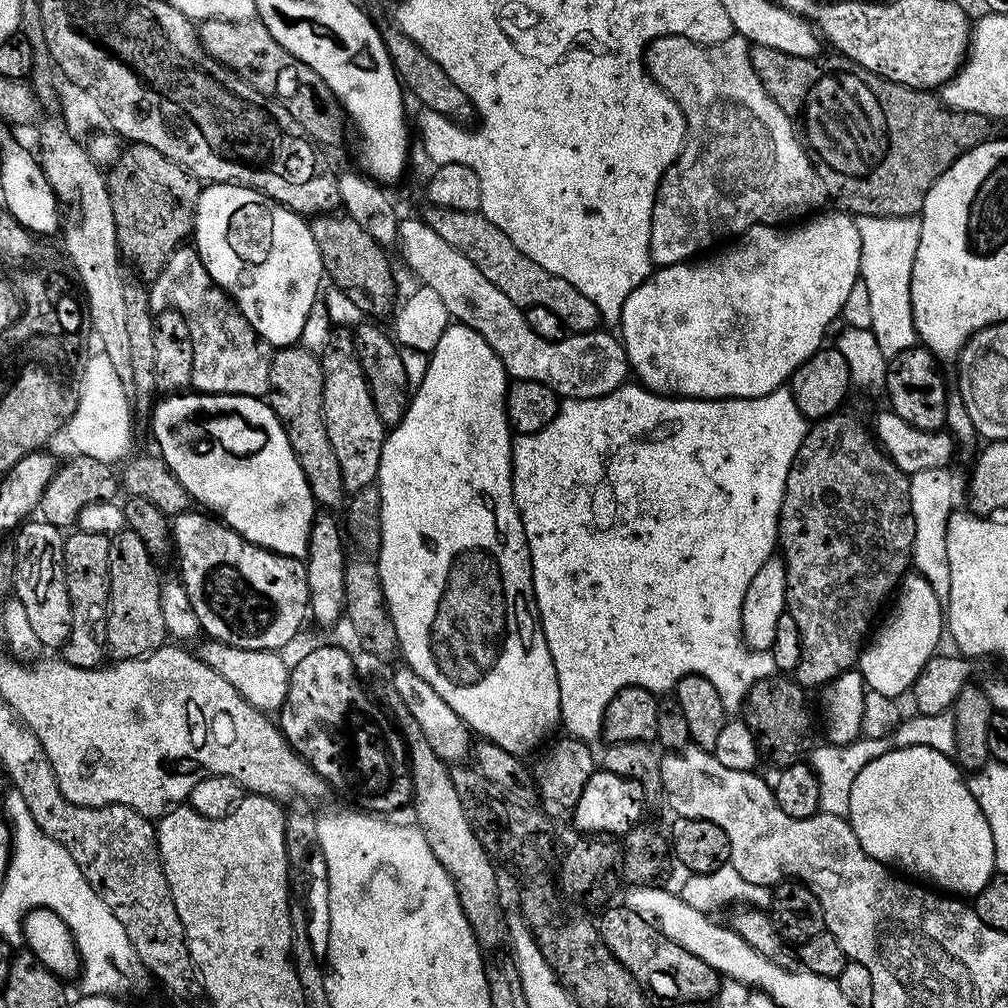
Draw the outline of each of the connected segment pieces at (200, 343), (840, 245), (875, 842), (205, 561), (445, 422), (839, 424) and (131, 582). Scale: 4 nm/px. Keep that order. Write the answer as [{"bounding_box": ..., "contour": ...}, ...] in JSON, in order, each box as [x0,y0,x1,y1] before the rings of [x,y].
[{"bounding_box":[149,246,273,397],"contour":[[[181,246],[164,264],[162,271],[151,281],[149,304],[153,313],[166,311],[180,312],[190,326],[190,338],[194,342],[194,370],[192,371],[192,388],[198,392],[229,392],[235,396],[263,397],[268,391],[270,362],[273,349],[246,322],[239,308],[232,302],[232,297],[217,286],[210,278],[206,266],[200,261],[200,255],[192,246]]]},{"bounding_box":[618,210,861,400],"contour":[[[832,210],[829,216],[820,216],[817,220],[812,220],[809,224],[802,225],[801,228],[788,228],[785,232],[783,232],[782,229],[783,227],[773,226],[771,224],[755,224],[752,228],[749,228],[747,232],[743,233],[742,240],[744,240],[744,244],[738,245],[737,248],[732,248],[729,252],[724,252],[721,256],[714,257],[713,260],[704,260],[701,264],[696,264],[697,262],[685,262],[683,264],[669,264],[667,266],[657,267],[648,279],[641,282],[640,285],[633,290],[630,294],[630,298],[626,298],[626,302],[620,311],[618,336],[628,355],[629,369],[631,369],[635,379],[639,381],[643,387],[647,388],[649,392],[659,392],[662,396],[675,396],[677,398],[687,398],[690,400],[741,400],[742,398],[758,398],[759,396],[770,394],[775,388],[781,387],[781,385],[791,377],[792,371],[794,371],[799,364],[806,362],[806,358],[810,358],[819,350],[826,340],[824,337],[826,334],[826,325],[829,324],[829,321],[831,321],[835,315],[842,312],[843,303],[846,302],[849,293],[854,289],[856,281],[861,279],[859,264],[860,244],[858,230],[856,229],[856,221],[849,213],[843,210]]]},{"bounding_box":[846,744,996,898],"contour":[[[915,744],[909,748],[893,747],[886,754],[874,758],[870,766],[862,766],[862,774],[858,774],[854,786],[850,786],[850,810],[846,819],[862,850],[866,850],[870,858],[901,873],[909,872],[904,873],[909,877],[929,880],[924,882],[937,884],[932,885],[937,889],[945,888],[940,889],[945,893],[975,898],[992,881],[996,872],[994,834],[990,834],[990,822],[986,822],[986,814],[982,814],[974,794],[970,794],[965,773],[949,753]]]},{"bounding_box":[171,512,310,650],"contour":[[[181,512],[171,521],[171,525],[174,552],[175,555],[180,555],[178,576],[183,581],[190,604],[198,616],[203,635],[246,650],[284,650],[299,634],[300,627],[304,624],[304,616],[306,620],[310,612],[304,560],[259,548],[257,544],[244,540],[219,519],[200,512]]]},{"bounding_box":[376,323,561,754],"contour":[[[449,323],[441,340],[431,350],[426,374],[422,382],[415,385],[402,422],[384,437],[380,469],[376,475],[382,498],[380,511],[382,542],[376,568],[380,571],[382,590],[388,603],[390,618],[394,622],[394,630],[398,634],[399,651],[402,656],[404,652],[403,663],[412,668],[414,674],[418,674],[423,681],[428,682],[434,688],[435,693],[464,720],[477,737],[492,740],[507,752],[525,754],[524,752],[530,751],[531,748],[538,747],[547,738],[548,731],[555,724],[557,727],[561,723],[560,691],[558,690],[558,674],[554,670],[554,662],[550,658],[550,650],[546,646],[546,638],[540,625],[540,615],[536,609],[532,559],[528,557],[526,534],[512,493],[514,433],[504,409],[509,383],[508,371],[502,366],[498,354],[494,354],[490,342],[486,342],[486,338],[482,338],[465,324]]]},{"bounding_box":[778,414,916,690],"contour":[[[833,414],[815,421],[809,427],[803,442],[800,444],[798,454],[790,466],[790,474],[786,478],[786,490],[780,507],[780,527],[778,529],[778,548],[782,553],[784,569],[786,570],[786,612],[793,616],[798,624],[798,634],[801,635],[801,658],[794,671],[795,681],[805,690],[819,689],[830,683],[846,671],[857,667],[860,653],[866,647],[866,641],[873,631],[872,619],[881,615],[880,607],[889,603],[890,597],[899,589],[900,581],[913,567],[912,547],[916,531],[914,530],[914,514],[910,502],[910,476],[909,473],[898,470],[892,459],[884,453],[883,448],[876,442],[871,431],[864,429],[860,420],[845,414]]]},{"bounding_box":[106,526,166,661],"contour":[[[126,526],[110,537],[110,598],[108,599],[108,625],[106,626],[106,652],[113,661],[138,660],[157,648],[165,647],[166,631],[162,616],[160,586],[162,575],[156,569],[157,561],[146,550],[146,542]]]}]

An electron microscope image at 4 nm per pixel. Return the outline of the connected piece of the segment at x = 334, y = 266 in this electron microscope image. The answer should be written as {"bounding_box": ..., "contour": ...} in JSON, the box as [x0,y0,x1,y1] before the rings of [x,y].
{"bounding_box":[309,213,396,320],"contour":[[[321,213],[311,219],[309,228],[323,258],[327,279],[343,290],[361,315],[376,320],[389,317],[396,308],[396,282],[383,245],[374,242],[374,238],[347,214]]]}

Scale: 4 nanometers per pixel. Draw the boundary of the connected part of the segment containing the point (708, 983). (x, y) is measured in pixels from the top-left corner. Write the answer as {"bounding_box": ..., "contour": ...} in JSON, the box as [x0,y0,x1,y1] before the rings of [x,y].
{"bounding_box":[598,906,722,1004],"contour":[[[623,906],[608,908],[598,916],[598,927],[614,958],[618,958],[641,988],[653,997],[677,1000],[680,1004],[696,1004],[699,1000],[711,1001],[719,991],[722,981],[719,972],[706,966],[702,958],[694,958],[694,954],[684,950],[678,942],[663,936],[654,924],[644,920],[634,910]]]}

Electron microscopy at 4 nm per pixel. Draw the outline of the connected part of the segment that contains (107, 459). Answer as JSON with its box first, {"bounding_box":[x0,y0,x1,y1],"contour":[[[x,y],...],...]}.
{"bounding_box":[66,354,134,466],"contour":[[[103,354],[92,356],[89,360],[87,357],[80,373],[78,406],[66,425],[77,453],[98,458],[98,462],[109,466],[115,465],[115,460],[123,461],[132,448],[132,422],[134,423],[133,405],[118,380],[113,363]]]}

